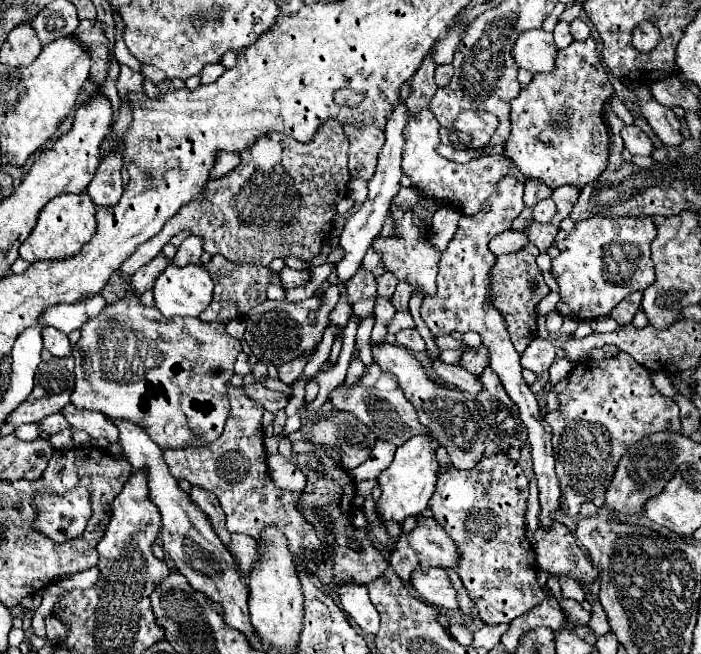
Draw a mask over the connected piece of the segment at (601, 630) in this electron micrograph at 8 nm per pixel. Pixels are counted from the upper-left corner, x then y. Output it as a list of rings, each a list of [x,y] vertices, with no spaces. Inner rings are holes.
[[[593,600],[591,602],[591,620],[589,620],[589,628],[595,632],[595,636],[601,636],[609,630],[609,622],[607,622],[607,616],[603,612],[603,606]]]

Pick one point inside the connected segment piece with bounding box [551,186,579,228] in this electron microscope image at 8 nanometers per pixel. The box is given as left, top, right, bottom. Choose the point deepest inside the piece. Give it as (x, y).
(564, 196)

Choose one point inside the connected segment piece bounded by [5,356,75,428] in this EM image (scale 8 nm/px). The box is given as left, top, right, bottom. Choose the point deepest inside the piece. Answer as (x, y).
(54, 380)

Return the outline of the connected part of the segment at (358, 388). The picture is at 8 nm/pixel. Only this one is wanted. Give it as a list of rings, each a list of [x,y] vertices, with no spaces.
[[[377,364],[367,368],[363,378],[353,388],[335,388],[329,398],[333,400],[337,410],[355,414],[379,440],[393,442],[395,446],[405,444],[411,436],[417,436],[417,434],[427,436],[429,434],[429,430],[423,428],[423,424],[419,424],[417,412],[411,406],[411,402],[403,396],[395,376],[383,372]]]

